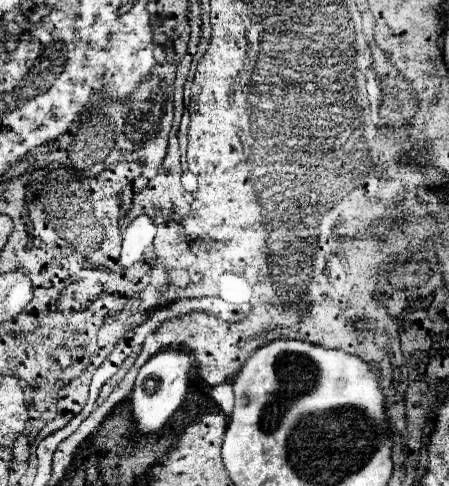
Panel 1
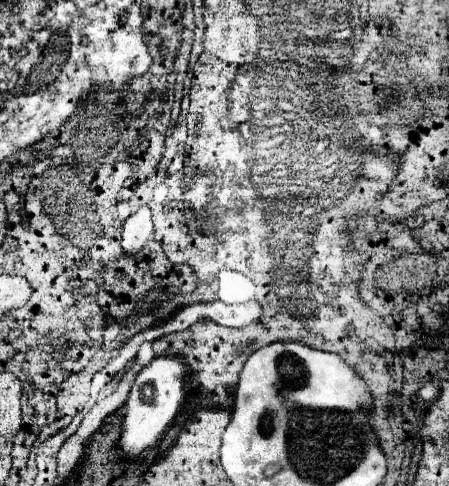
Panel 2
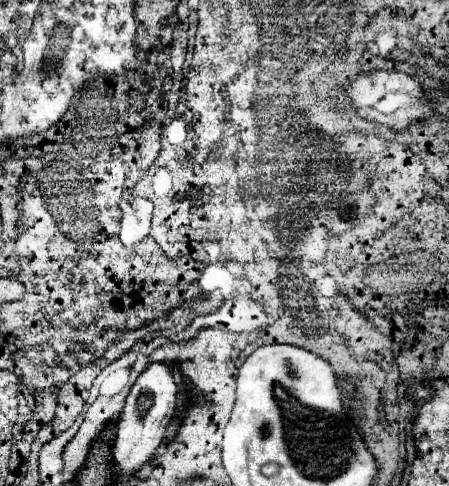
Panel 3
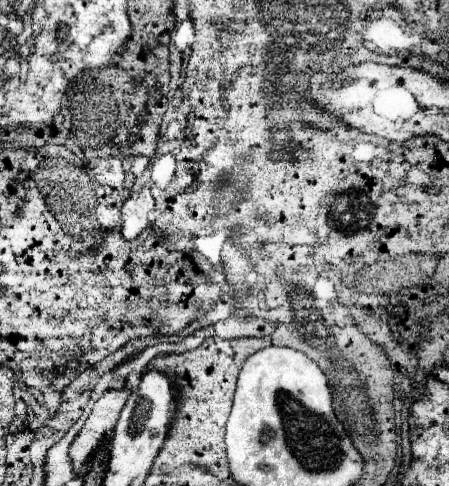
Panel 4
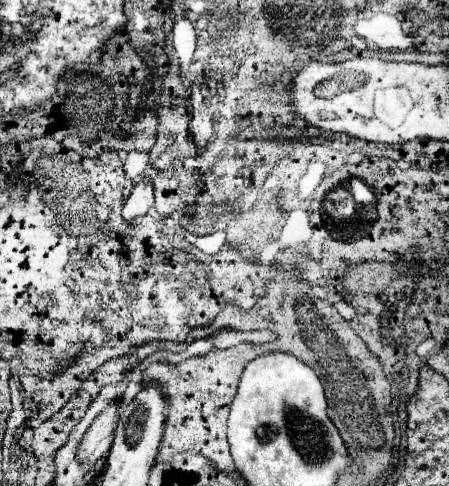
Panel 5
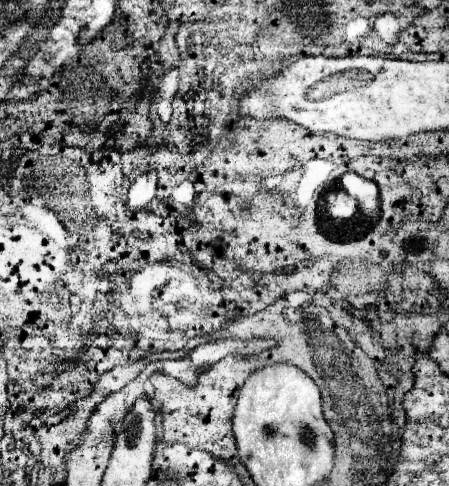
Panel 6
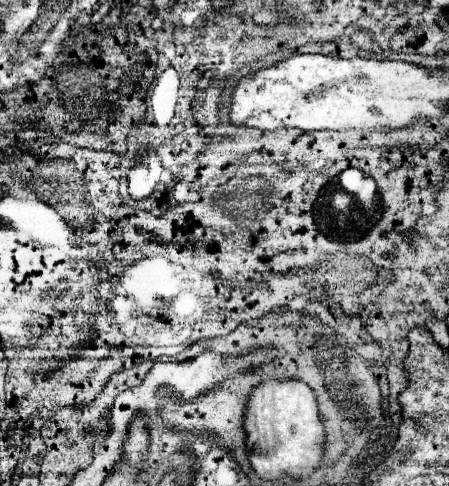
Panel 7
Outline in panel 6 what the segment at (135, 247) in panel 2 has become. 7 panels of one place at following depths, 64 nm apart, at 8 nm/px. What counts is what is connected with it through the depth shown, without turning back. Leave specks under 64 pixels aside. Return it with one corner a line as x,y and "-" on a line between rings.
150,170
148,174
142,174
132,180
128,190
128,210
140,210
156,196
156,170

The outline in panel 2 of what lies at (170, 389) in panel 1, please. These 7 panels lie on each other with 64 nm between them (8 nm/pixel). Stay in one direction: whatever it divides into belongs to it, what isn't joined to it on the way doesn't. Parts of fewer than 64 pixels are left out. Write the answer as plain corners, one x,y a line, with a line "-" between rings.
158,356
136,376
126,400
126,416
122,422
120,444
118,444
120,454
126,460
138,460
146,450
150,450
158,442
166,426
172,422
172,418
176,416
176,410
184,398
182,390
184,372
186,372
184,360
172,356

